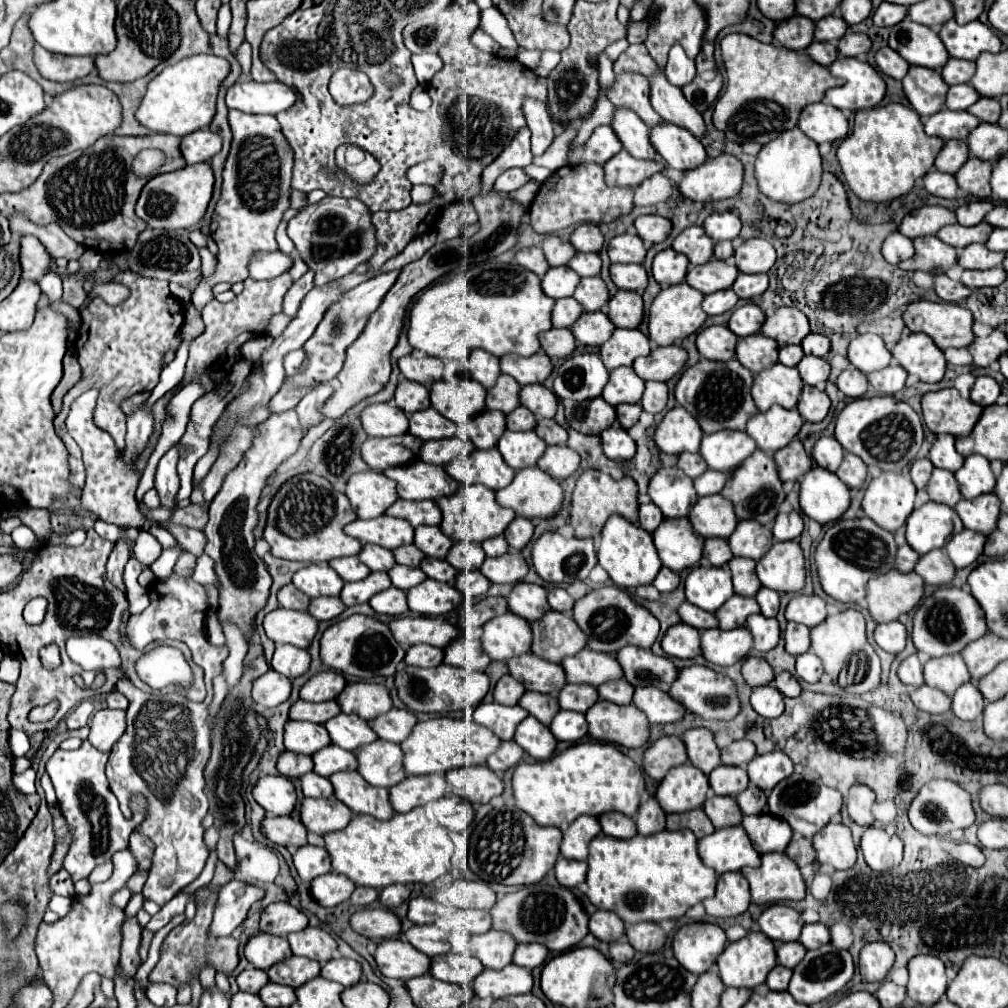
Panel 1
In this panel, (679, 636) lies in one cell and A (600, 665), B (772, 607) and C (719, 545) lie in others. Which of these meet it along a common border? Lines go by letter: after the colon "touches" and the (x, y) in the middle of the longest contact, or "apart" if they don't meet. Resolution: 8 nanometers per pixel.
A: apart
B: apart
C: apart

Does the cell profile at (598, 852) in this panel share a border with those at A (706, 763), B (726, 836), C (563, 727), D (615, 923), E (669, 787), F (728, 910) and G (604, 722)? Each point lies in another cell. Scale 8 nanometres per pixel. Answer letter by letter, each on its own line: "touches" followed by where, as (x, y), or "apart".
A: apart
B: touches (709, 866)
C: apart
D: touches (613, 912)
E: apart
F: touches (714, 889)
G: apart

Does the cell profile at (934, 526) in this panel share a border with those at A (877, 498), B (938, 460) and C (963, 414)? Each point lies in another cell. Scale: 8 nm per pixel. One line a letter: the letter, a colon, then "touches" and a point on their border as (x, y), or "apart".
A: touches (908, 516)
B: apart
C: apart

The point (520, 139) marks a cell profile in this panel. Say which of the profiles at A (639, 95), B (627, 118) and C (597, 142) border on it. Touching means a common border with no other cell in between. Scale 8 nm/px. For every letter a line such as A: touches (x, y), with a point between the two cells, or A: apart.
A: apart
B: apart
C: apart

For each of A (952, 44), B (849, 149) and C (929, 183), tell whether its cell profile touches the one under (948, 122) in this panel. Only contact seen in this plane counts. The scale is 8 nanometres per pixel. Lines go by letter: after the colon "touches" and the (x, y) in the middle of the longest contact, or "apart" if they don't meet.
A: apart
B: touches (929, 134)
C: apart

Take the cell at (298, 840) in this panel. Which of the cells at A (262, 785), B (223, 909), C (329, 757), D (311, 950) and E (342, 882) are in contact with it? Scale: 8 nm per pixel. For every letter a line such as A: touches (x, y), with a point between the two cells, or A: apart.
A: touches (277, 815)
B: apart
C: apart
D: apart
E: apart

